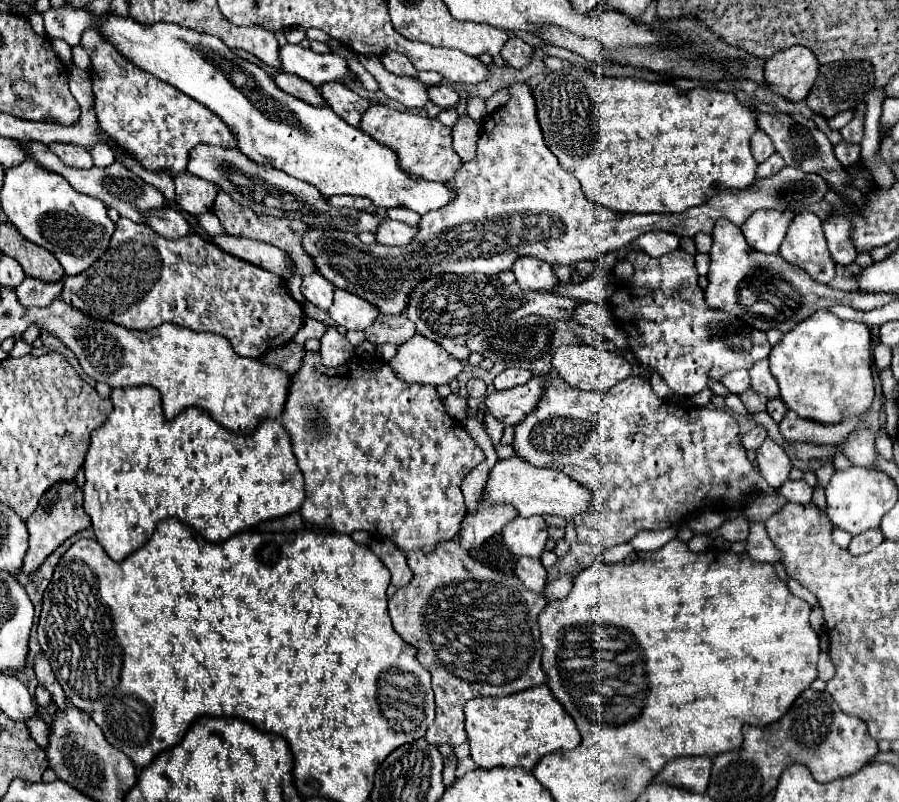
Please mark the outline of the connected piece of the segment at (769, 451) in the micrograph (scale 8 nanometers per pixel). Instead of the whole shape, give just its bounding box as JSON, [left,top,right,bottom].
[757,437,791,489]

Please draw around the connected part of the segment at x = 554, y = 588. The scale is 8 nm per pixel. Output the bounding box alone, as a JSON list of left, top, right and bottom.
[543,577,573,601]

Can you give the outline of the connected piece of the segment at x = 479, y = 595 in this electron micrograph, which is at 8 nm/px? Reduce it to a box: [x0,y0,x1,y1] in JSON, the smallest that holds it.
[389,539,547,747]

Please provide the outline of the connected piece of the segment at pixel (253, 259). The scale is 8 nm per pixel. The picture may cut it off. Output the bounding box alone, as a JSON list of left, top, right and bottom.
[211,235,291,277]

